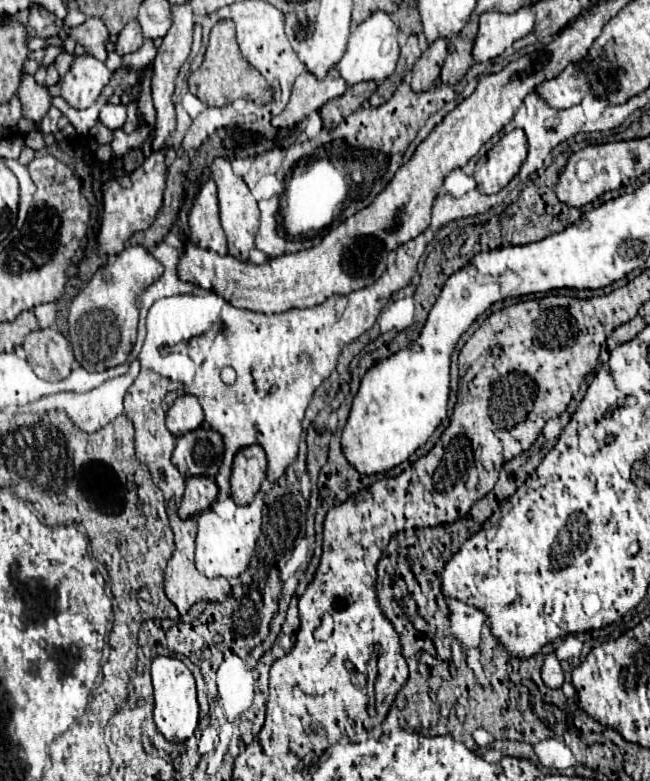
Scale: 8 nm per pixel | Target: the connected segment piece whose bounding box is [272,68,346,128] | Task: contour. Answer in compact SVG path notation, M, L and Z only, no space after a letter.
M332 68L324 80L316 80L314 74L304 72L296 78L290 102L284 108L284 112L272 120L272 126L292 128L300 120L304 120L310 112L320 110L322 104L342 96L344 92L346 92L346 82L342 80L336 68Z

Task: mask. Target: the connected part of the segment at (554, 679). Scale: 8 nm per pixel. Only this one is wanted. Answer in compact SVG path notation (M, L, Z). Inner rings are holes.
M554 652L546 654L544 664L542 664L542 680L548 688L560 688L564 682L564 674L560 668L560 660L556 658Z

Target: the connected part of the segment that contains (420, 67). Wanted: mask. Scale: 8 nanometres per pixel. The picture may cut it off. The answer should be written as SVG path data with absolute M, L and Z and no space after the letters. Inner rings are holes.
M440 38L414 64L410 88L414 88L414 92L428 92L430 88L434 88L434 84L440 78L440 68L444 60L446 60L446 40Z

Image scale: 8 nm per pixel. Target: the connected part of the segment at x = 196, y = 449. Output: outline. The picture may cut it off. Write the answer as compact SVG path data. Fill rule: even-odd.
M202 424L198 430L182 434L172 454L172 464L182 472L184 478L206 476L214 478L222 464L224 444L216 430Z

